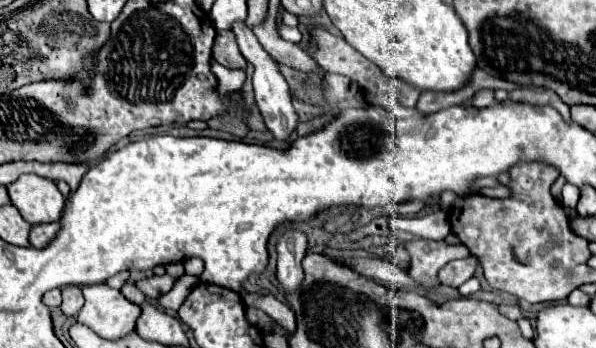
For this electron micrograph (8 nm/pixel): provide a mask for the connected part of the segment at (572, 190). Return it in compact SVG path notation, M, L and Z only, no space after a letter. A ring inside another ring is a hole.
M566 183L564 189L562 189L562 205L566 207L574 207L578 203L578 197L580 197L580 189L576 185L570 185Z

